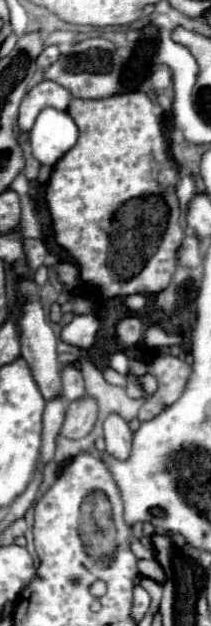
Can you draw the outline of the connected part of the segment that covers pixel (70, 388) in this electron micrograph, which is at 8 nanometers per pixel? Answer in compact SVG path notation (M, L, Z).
M63 364L61 366L61 382L63 382L63 396L67 400L77 400L85 394L81 370L75 368L73 364Z

